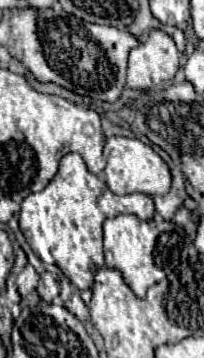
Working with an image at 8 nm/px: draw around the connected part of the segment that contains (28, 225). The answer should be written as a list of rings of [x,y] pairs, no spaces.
[[[67,154],[61,158],[59,162],[59,172],[55,174],[55,178],[49,182],[49,186],[41,192],[35,192],[35,194],[29,194],[23,204],[21,204],[21,214],[19,214],[19,226],[21,226],[21,232],[23,236],[27,238],[31,250],[41,258],[41,262],[49,264],[53,262],[55,266],[61,268],[61,272],[79,288],[79,290],[85,290],[85,288],[91,288],[93,286],[93,276],[99,268],[103,268],[103,244],[101,244],[101,238],[103,238],[103,232],[101,232],[101,226],[107,218],[115,218],[119,214],[135,214],[139,216],[141,220],[153,220],[153,214],[155,214],[155,204],[153,204],[153,198],[147,196],[147,194],[125,194],[125,196],[117,196],[113,194],[105,180],[91,174],[83,162],[83,158],[79,154]]]

